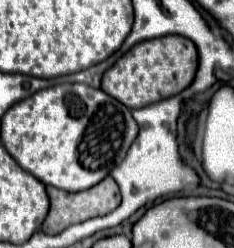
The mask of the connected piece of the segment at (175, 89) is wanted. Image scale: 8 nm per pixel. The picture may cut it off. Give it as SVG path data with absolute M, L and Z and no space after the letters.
M176 34L160 36L132 46L112 68L104 72L100 88L112 98L120 100L130 110L142 108L182 92L194 80L196 66L198 66L198 52L194 42Z

